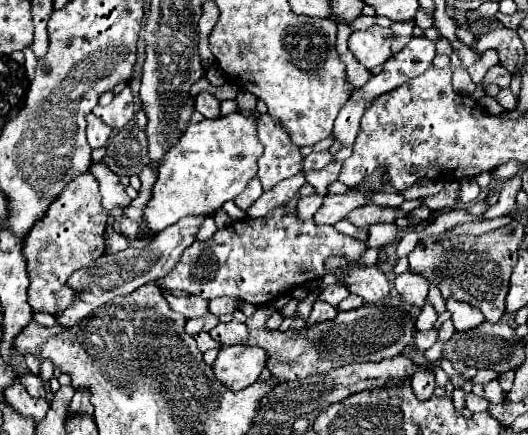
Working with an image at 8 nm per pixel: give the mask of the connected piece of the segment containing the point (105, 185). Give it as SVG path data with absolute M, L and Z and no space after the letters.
M99 162L93 164L91 166L91 174L99 182L99 190L101 190L101 198L103 198L103 208L107 210L107 214L111 214L111 210L115 206L127 208L131 204L131 200L127 200L127 192L121 188L119 178L105 164L99 164Z

